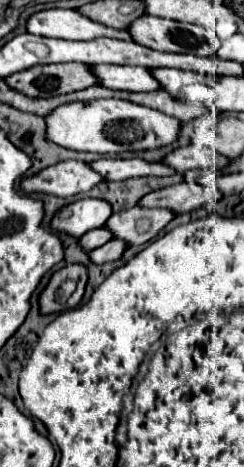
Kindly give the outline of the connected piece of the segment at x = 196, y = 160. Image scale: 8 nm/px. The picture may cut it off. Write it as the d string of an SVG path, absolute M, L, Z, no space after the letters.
M178 147L174 149L172 153L168 153L164 159L162 159L164 165L172 167L174 171L182 173L186 169L198 169L198 167L210 167L210 169L222 169L226 167L228 159L224 155L218 155L216 151L200 151L196 147Z

